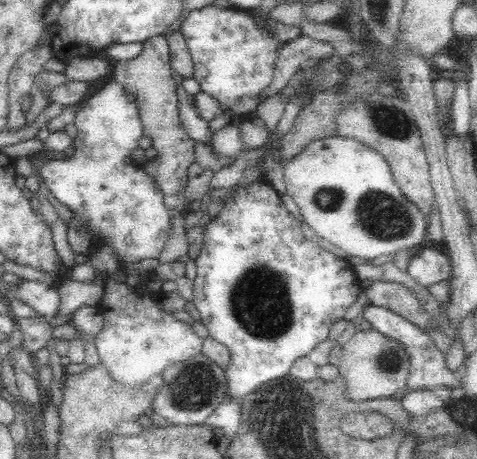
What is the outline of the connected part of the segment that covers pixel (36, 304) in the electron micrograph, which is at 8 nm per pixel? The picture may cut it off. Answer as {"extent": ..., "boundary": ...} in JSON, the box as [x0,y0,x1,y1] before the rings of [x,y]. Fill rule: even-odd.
{"extent":[2,280,60,317],"boundary":[[[25,280],[17,285],[9,284],[9,290],[2,295],[6,301],[10,299],[20,299],[37,311],[40,317],[58,316],[60,308],[60,295],[56,284],[47,286],[44,282],[36,280]]]}

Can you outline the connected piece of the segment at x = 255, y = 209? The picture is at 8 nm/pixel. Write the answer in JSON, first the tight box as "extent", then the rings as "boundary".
{"extent":[193,182,364,403],"boundary":[[[254,182],[241,187],[233,197],[225,201],[225,206],[218,216],[214,217],[204,228],[203,244],[194,254],[197,275],[193,280],[193,303],[199,310],[201,322],[208,330],[210,337],[228,347],[230,363],[225,368],[226,395],[235,397],[242,403],[243,398],[250,394],[257,386],[266,384],[268,381],[285,377],[298,358],[307,356],[315,346],[328,339],[328,332],[334,322],[341,320],[349,306],[354,304],[357,295],[364,288],[360,285],[361,280],[356,277],[353,265],[346,258],[338,257],[333,253],[319,247],[311,239],[306,239],[302,233],[300,222],[286,209],[281,195],[268,182]]]}

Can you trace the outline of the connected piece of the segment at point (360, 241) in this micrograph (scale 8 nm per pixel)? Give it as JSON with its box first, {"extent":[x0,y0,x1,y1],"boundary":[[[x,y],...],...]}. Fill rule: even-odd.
{"extent":[283,136,428,262],"boundary":[[[332,136],[310,142],[295,158],[283,164],[283,171],[287,193],[298,204],[304,222],[320,238],[332,242],[350,256],[358,256],[364,262],[388,254],[394,256],[397,252],[416,249],[428,242],[426,232],[428,219],[414,202],[402,194],[400,187],[394,181],[388,161],[380,152],[372,150],[370,146],[354,138]],[[324,190],[338,194],[334,204],[324,204],[324,202],[320,204],[316,196],[320,196],[320,192]]]}

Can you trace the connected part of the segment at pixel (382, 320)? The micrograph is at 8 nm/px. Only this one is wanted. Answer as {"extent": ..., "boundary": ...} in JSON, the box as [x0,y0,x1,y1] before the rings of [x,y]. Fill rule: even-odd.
{"extent":[362,304,461,392],"boundary":[[[372,304],[362,310],[362,315],[368,322],[368,326],[372,326],[379,333],[400,341],[406,347],[409,358],[411,358],[409,364],[410,374],[408,374],[408,380],[406,380],[407,392],[418,389],[434,391],[442,386],[451,390],[459,387],[461,383],[460,373],[452,372],[446,366],[445,354],[438,349],[436,343],[429,337],[429,334],[422,331],[416,323],[408,321],[408,319],[388,309],[388,307]]]}

